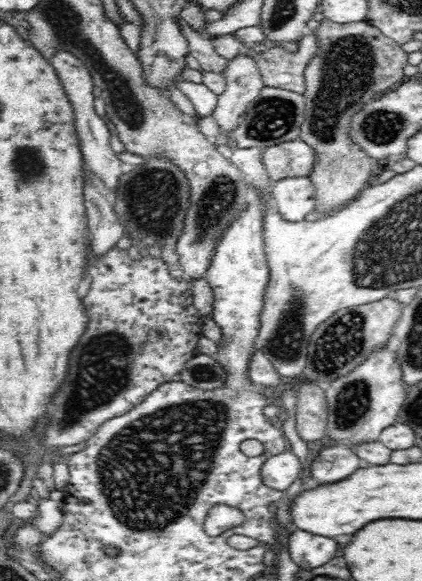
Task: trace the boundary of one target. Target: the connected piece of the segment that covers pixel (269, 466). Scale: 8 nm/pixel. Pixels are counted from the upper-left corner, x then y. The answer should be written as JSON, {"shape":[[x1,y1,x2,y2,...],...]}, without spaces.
{"shape":[[289,448,264,461,261,468,261,479,264,486,272,490,283,491,290,488,299,472,300,461]]}

